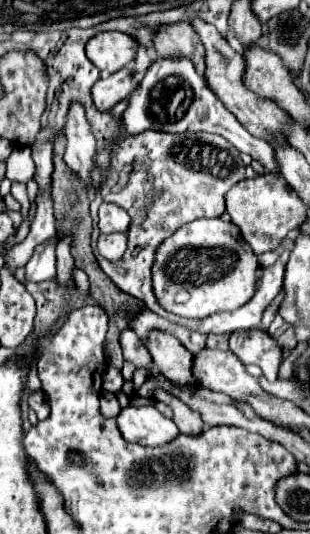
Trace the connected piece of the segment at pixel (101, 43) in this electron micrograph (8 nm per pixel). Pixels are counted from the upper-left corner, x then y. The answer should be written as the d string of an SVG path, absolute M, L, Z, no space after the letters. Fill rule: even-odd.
M106 31L94 35L86 43L86 57L100 69L100 71L120 71L130 63L136 55L138 43L134 37L120 33L120 31Z

